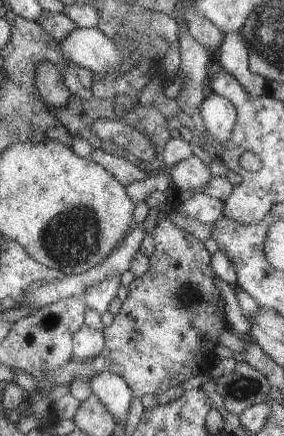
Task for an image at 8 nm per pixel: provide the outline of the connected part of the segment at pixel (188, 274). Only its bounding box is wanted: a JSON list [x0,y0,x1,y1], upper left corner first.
[45,215,228,398]

